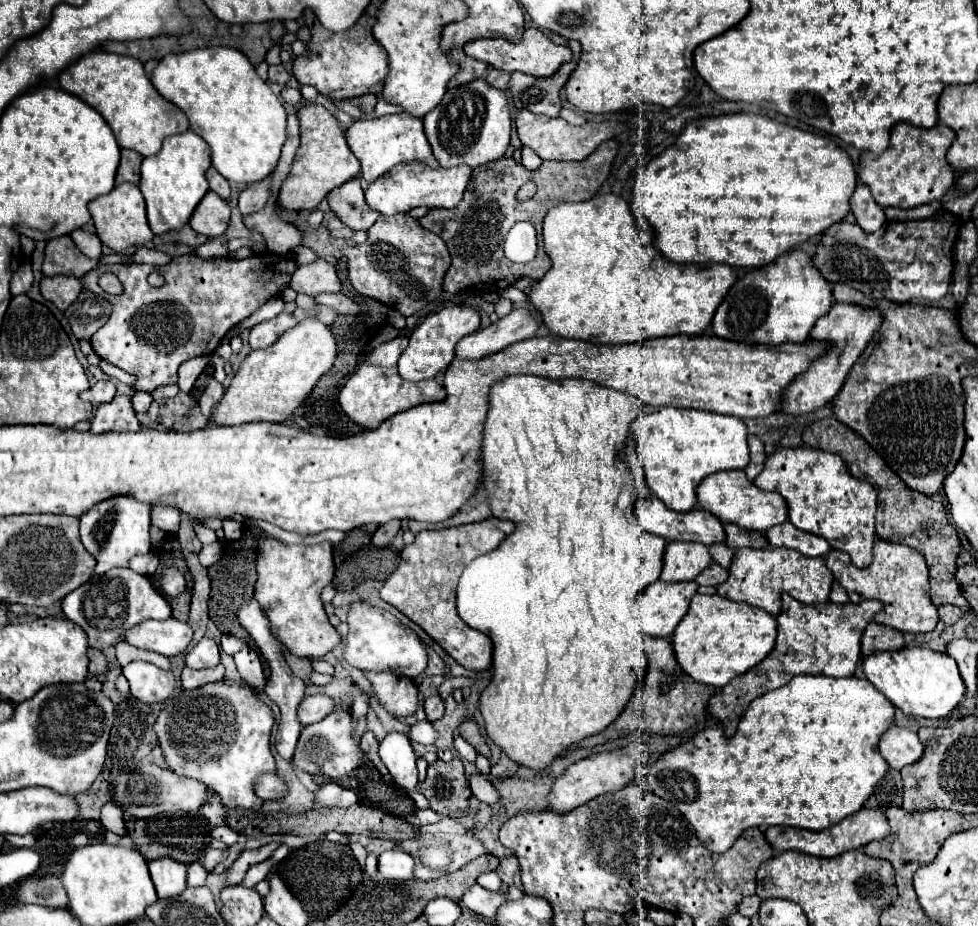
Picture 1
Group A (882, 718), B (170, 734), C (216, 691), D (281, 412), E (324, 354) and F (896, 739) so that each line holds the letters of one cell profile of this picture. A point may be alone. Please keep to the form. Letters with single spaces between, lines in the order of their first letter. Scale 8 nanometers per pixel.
A
B C
D E
F

